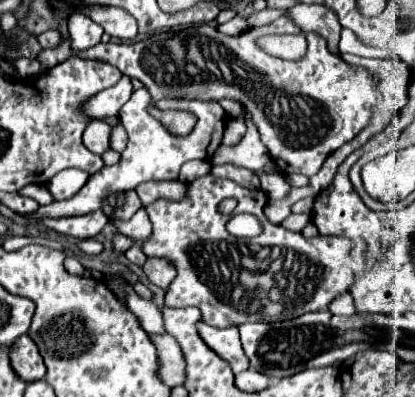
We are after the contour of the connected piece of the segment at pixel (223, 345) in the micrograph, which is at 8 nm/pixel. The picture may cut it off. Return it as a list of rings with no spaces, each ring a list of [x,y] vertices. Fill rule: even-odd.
[[[198,322],[198,334],[202,336],[204,344],[214,350],[220,358],[224,358],[232,372],[238,374],[242,370],[248,370],[248,358],[242,352],[240,346],[240,336],[238,336],[238,328],[230,326],[230,328],[214,328],[208,326],[206,322]]]

